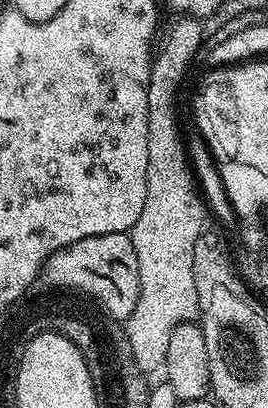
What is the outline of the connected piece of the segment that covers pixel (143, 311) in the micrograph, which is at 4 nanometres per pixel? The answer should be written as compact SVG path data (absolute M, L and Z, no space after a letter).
M180 17L175 20L177 24L176 31L169 40L168 47L164 48L163 55L154 55L152 68L150 69L150 89L152 90L150 102L148 104L148 140L150 141L150 161L146 165L146 205L142 209L142 214L138 217L138 221L131 229L132 244L134 245L134 253L138 253L138 275L140 277L140 296L138 297L138 305L134 305L134 313L130 313L131 321L131 339L133 350L139 355L145 356L155 362L163 362L166 357L166 348L170 345L170 335L174 333L174 329L178 329L178 325L193 322L201 314L201 308L198 301L198 294L195 293L195 285L193 278L193 258L194 243L198 240L200 234L206 230L204 224L204 211L206 215L206 200L198 186L198 180L194 174L194 168L190 158L190 152L186 146L185 136L180 136L180 123L176 120L176 94L180 91L180 82L184 79L184 74L189 74L194 57L198 53L198 49L204 45L206 41L206 30L204 31L203 22L193 21L188 17Z

